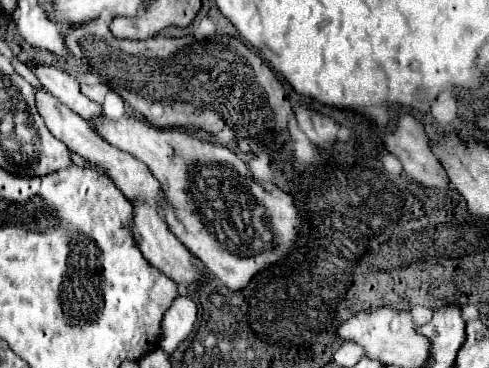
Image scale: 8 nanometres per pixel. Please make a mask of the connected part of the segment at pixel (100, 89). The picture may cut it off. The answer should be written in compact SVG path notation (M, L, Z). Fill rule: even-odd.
M99 84L91 87L87 85L81 86L81 92L85 96L88 96L88 98L90 98L91 100L98 102L99 104L102 104L109 90L110 88L105 84Z

